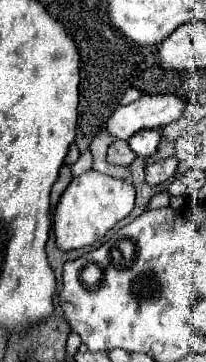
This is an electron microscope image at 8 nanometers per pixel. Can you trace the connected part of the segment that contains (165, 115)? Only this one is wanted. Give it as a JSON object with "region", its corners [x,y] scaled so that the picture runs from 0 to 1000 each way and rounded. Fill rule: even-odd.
{"region":[[[684,262],[665,279],[568,296],[519,329],[519,367],[617,390],[684,356],[791,351],[859,334],[908,307],[908,285],[850,262]]]}

